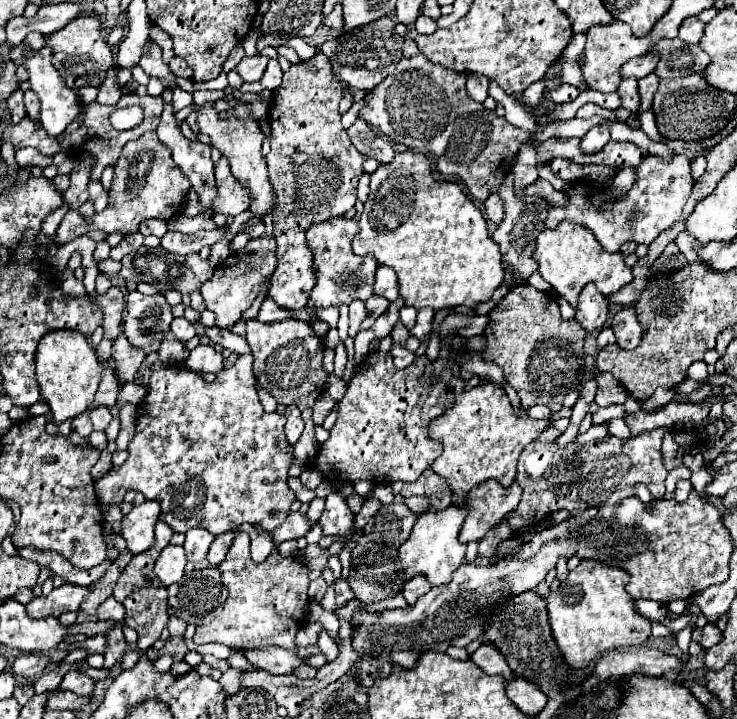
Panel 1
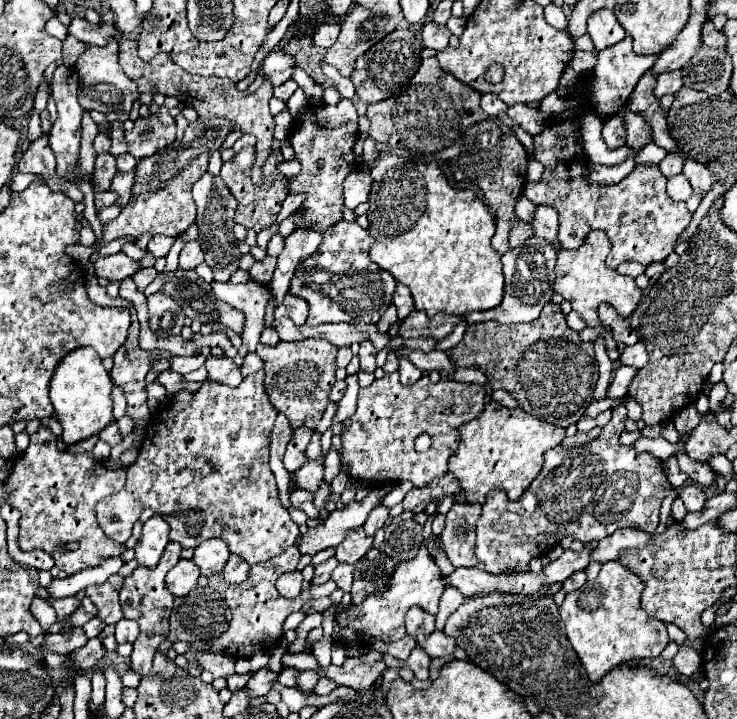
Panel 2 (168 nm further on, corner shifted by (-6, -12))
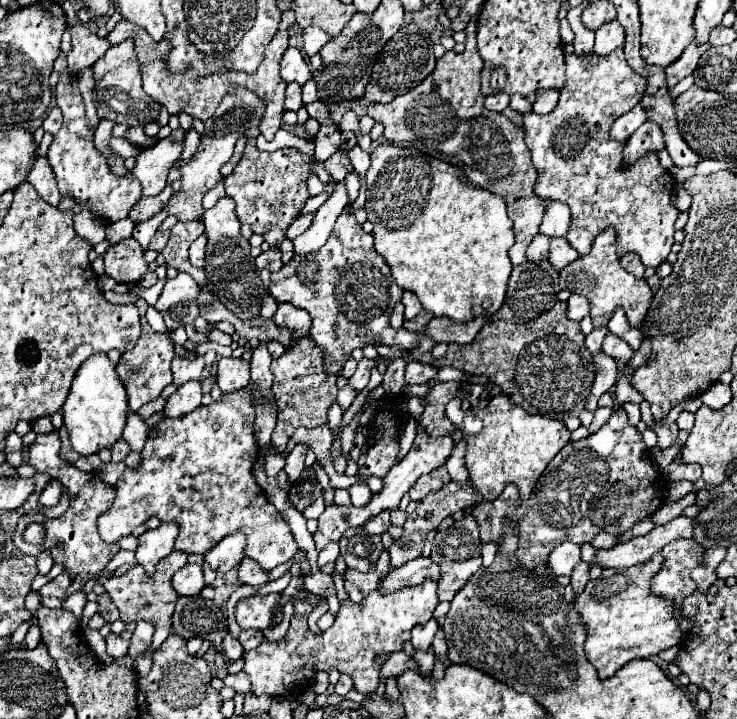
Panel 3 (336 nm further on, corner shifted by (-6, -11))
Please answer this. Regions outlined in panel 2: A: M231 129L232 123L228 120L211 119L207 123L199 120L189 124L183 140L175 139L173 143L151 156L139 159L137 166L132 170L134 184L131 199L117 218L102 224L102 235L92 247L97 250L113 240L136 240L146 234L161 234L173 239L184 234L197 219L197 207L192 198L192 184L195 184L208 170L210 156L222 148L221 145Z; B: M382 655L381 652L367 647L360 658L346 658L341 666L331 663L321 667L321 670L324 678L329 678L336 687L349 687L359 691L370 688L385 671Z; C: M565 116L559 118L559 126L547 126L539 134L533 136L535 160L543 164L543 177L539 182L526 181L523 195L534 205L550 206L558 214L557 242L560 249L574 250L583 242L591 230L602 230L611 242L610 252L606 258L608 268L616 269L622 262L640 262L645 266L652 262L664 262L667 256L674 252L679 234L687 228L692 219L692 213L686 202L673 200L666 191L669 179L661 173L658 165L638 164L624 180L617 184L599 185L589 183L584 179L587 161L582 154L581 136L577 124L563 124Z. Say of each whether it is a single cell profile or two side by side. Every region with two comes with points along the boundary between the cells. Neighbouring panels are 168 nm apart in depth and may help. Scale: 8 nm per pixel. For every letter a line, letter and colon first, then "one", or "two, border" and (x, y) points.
A: one
B: one
C: one

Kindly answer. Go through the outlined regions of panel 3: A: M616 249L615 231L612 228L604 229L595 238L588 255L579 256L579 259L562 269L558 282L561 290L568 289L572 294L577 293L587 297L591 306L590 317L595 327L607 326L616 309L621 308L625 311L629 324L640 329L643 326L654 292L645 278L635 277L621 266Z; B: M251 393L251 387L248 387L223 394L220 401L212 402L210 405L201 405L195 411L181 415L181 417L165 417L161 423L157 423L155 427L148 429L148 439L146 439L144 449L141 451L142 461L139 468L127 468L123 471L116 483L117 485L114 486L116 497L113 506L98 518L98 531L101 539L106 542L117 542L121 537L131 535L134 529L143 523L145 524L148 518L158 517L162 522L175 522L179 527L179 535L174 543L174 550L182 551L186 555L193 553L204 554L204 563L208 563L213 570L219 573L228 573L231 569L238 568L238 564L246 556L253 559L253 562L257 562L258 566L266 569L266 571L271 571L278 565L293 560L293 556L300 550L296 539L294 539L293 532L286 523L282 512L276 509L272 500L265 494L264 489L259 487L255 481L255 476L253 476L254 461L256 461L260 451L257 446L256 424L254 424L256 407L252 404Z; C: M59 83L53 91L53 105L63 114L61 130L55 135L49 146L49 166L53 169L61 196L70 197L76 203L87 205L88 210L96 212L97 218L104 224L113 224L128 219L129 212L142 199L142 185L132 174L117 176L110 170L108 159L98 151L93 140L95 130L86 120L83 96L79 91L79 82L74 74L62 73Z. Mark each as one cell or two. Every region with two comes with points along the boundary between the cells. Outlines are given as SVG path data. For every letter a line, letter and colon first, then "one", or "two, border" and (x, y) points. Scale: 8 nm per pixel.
A: one
B: two, border (204, 554), (227, 534), (239, 531), (245, 536), (244, 552), (246, 555)
C: one

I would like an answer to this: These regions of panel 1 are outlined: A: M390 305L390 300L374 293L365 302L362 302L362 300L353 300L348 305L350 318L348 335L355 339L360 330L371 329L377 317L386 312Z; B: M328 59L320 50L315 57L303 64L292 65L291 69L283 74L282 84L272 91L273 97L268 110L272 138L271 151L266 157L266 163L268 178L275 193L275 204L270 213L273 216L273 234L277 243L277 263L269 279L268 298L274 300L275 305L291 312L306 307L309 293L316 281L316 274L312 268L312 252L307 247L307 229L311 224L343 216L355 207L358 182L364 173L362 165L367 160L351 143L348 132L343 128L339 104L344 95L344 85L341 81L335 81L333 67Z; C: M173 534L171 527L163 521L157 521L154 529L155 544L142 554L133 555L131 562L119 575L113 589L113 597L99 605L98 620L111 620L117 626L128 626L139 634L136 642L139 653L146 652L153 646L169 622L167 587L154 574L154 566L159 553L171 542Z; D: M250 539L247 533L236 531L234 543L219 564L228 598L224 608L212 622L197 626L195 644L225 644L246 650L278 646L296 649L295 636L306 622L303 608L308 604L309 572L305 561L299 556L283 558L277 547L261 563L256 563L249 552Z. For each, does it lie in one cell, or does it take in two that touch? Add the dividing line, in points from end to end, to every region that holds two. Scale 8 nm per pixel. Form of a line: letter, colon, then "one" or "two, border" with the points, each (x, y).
A: two, border (364, 302), (367, 314), (358, 326), (360, 329)
B: one
C: two, border (114, 596), (124, 608), (124, 624)
D: one

